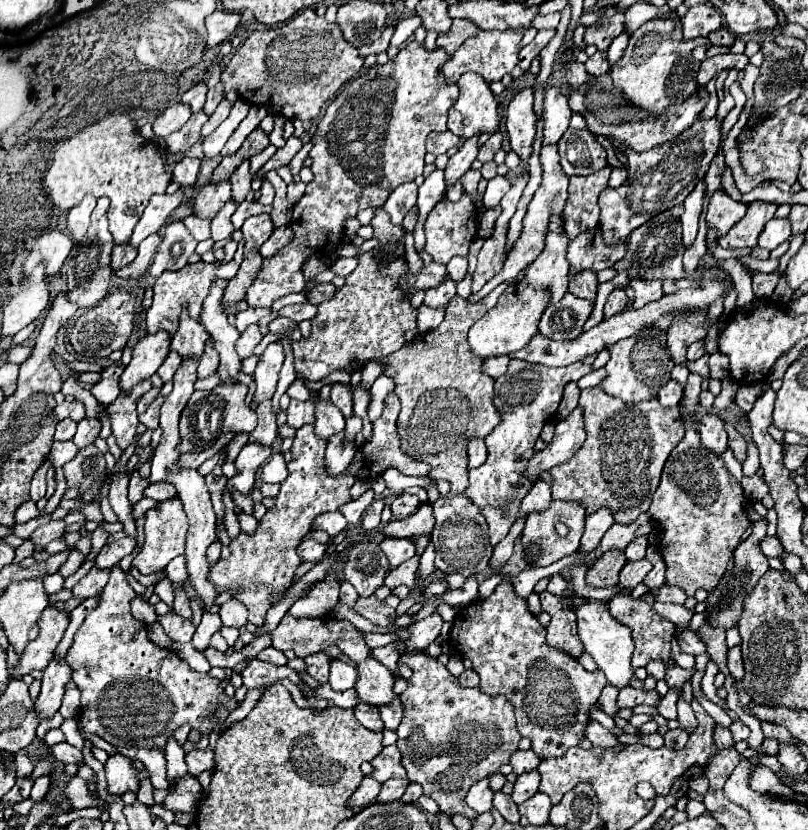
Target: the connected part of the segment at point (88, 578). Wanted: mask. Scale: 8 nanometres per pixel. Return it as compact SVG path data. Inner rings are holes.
M94 566L73 588L74 597L87 599L101 595L105 583L109 579L109 569L99 569Z

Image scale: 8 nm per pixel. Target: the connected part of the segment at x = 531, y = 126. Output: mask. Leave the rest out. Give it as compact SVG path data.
M523 89L515 95L507 109L507 133L511 149L529 161L531 143L535 135L535 113L533 113L533 89Z

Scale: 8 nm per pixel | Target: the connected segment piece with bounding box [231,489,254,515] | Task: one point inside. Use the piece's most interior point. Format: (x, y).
(244, 502)

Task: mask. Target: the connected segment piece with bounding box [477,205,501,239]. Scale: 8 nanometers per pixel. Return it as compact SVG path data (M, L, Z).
M499 205L493 207L493 209L487 209L487 211L479 217L479 229L477 229L477 233L479 233L481 239L487 239L487 237L489 237L489 233L491 233L493 227L495 227L497 215L501 215L501 207L499 207Z

